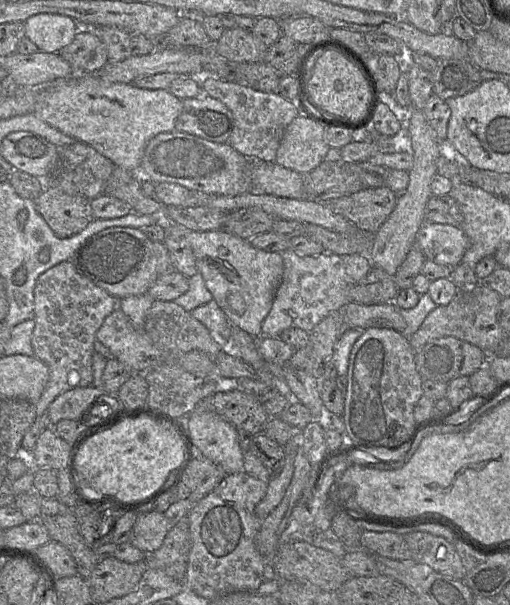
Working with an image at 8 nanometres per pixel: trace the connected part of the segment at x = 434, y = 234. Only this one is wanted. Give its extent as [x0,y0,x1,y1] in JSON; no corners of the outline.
[415,221,470,267]

